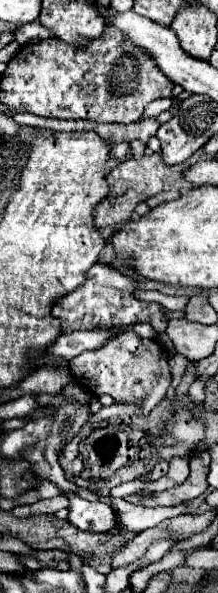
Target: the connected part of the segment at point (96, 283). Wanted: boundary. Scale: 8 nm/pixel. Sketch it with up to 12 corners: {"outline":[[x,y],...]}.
{"outline":[[96,262],[54,304],[62,334],[148,322],[168,310],[134,298],[138,282]]}

